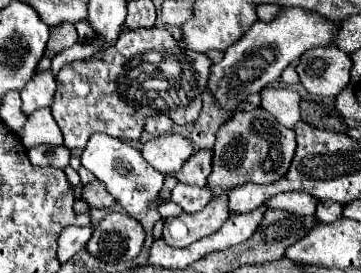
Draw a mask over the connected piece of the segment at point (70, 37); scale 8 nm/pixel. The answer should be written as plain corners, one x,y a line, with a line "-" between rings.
65,23
65,25
57,25
51,29
51,39
47,43
47,49
45,49
45,55
41,59
41,63
37,65
37,71
45,71
51,67
51,59
61,53
63,49
71,47
73,43
77,41
77,31
71,23

